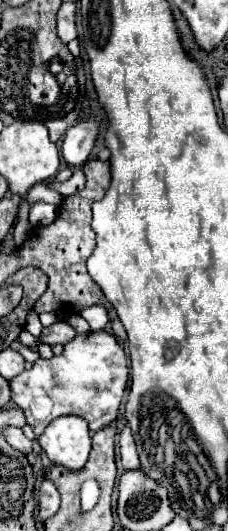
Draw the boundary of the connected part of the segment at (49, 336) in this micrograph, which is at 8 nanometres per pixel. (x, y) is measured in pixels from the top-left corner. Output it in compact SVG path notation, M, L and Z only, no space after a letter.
M59 320L59 322L55 322L55 324L51 324L51 326L47 326L47 328L43 328L43 332L41 332L41 336L39 336L39 342L43 342L43 344L67 344L69 340L73 340L75 338L75 330L73 330L73 326L71 324L67 324L65 320Z

